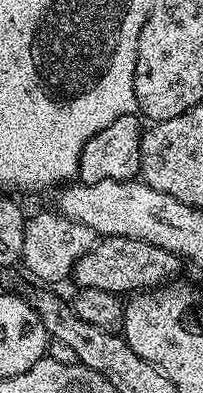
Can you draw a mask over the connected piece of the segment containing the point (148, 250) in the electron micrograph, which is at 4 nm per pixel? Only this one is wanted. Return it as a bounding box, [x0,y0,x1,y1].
[74,237,182,295]

